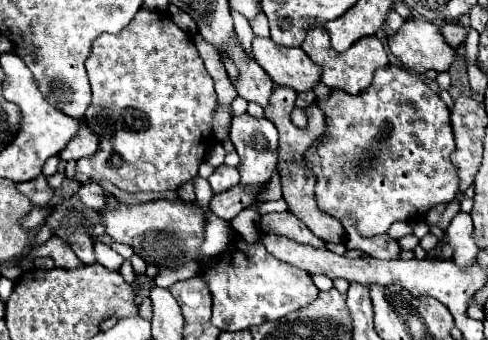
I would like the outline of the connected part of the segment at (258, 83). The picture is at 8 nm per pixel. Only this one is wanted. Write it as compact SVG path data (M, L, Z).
M238 41L226 45L226 51L240 69L240 79L236 83L238 95L244 97L246 101L254 101L254 103L266 107L268 99L272 95L272 89L274 89L272 79L266 75L266 71L262 71L262 67L254 59L250 59L244 53L244 49Z

